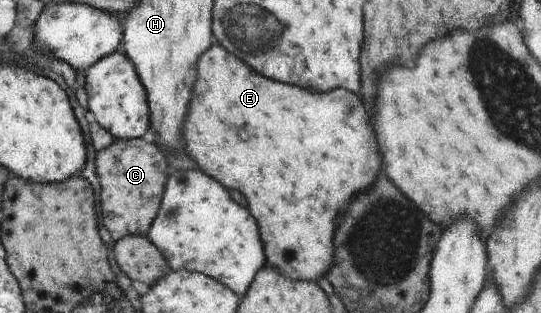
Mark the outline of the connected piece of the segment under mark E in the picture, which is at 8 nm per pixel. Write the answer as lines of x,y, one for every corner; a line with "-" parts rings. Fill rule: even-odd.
214,42
212,47
198,61
198,93
194,93
194,105
190,105
190,117
186,117
186,149
204,173
218,177
222,185
246,197
250,213
262,225
261,236
270,266
294,280
316,281
325,277
334,261
332,237
336,217
342,211
346,213
352,197
368,189
382,169
382,155
370,127
370,115
360,97
348,90
310,93
294,85
276,83
254,73
224,46
-
316,191
324,191
326,197
316,197
-
322,201
326,201
324,209
320,209
-
308,209
312,211
310,217
304,213

